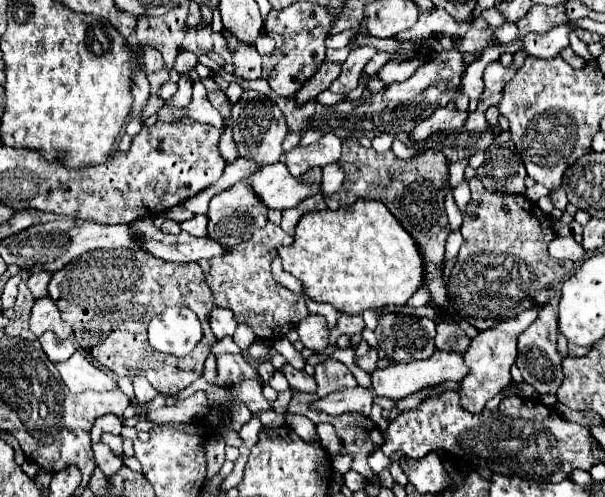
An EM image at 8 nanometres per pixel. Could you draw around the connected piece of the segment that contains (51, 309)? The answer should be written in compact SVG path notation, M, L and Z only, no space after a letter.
M44 297L34 303L30 313L30 329L40 337L44 331L52 331L62 339L68 339L72 335L72 327L62 321L60 311L56 303L50 297Z

